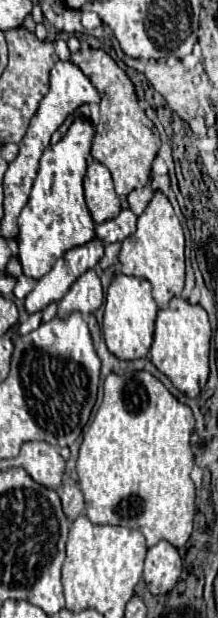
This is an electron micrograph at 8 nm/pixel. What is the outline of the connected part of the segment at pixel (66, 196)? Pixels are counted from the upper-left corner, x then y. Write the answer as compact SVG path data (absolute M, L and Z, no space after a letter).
M76 119L68 133L56 143L44 149L40 159L38 177L34 181L30 201L22 209L18 217L20 235L18 235L18 249L20 249L20 263L24 275L30 279L40 279L46 275L54 263L72 247L80 247L90 243L96 237L92 215L88 213L82 179L86 173L86 157L90 155L94 127L84 121Z

